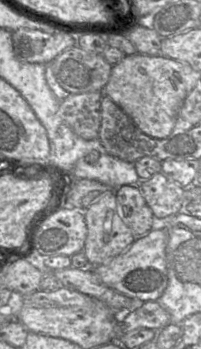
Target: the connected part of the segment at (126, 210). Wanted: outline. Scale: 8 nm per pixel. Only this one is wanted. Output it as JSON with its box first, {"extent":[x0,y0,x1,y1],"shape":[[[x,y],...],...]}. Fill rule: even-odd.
{"extent":[115,185,154,238],"shape":[[[123,185],[115,189],[115,196],[121,217],[135,238],[146,235],[152,229],[154,215],[138,185]]]}

